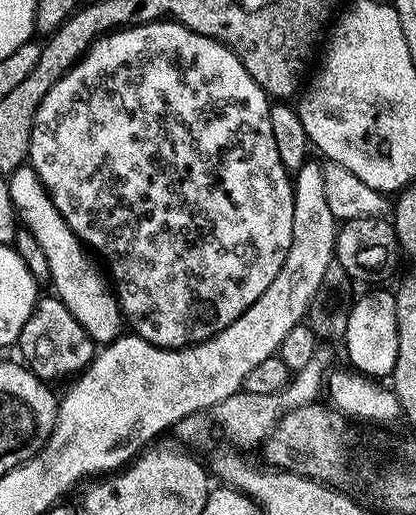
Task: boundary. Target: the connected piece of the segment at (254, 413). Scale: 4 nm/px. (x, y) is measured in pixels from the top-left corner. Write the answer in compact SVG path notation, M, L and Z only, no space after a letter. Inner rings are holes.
M324 350L319 351L312 360L308 360L308 364L302 370L295 373L291 380L276 392L252 393L244 388L214 405L208 413L200 411L179 420L174 427L174 434L177 434L186 444L200 444L209 440L213 421L220 428L227 441L225 443L233 449L242 452L250 452L250 449L254 447L257 449L275 431L276 424L286 412L319 401L324 390L326 366L329 360L330 358Z

